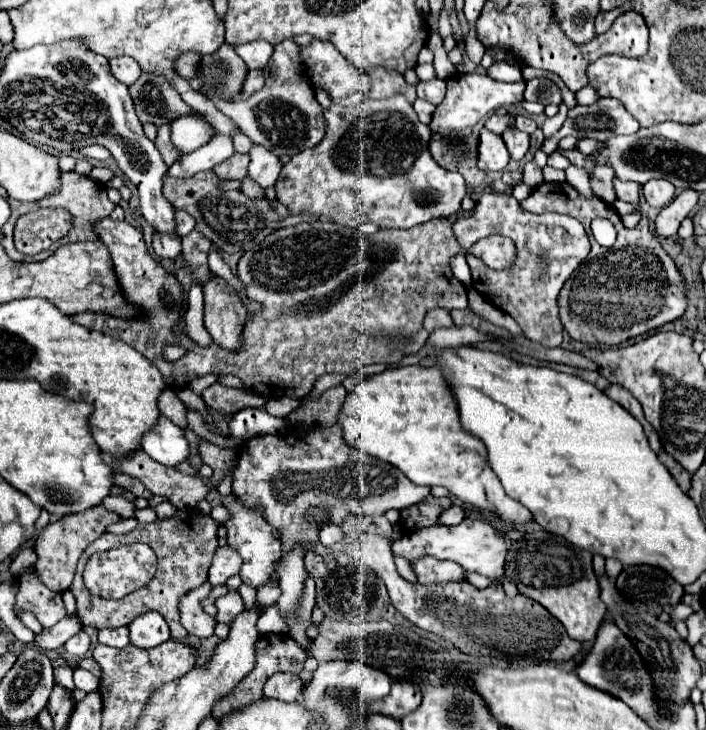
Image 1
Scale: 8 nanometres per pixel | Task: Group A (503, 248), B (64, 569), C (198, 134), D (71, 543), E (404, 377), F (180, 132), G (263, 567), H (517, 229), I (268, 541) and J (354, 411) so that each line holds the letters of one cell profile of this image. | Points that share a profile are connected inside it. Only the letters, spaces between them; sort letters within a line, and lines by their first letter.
A
B D
C F
E J
G I
H

